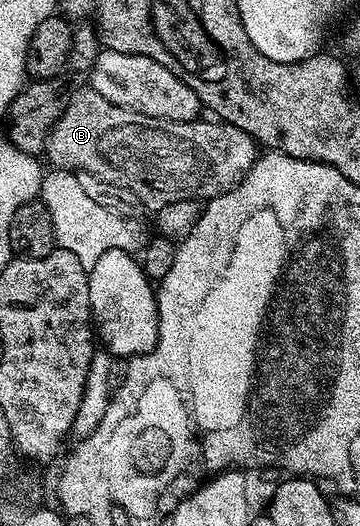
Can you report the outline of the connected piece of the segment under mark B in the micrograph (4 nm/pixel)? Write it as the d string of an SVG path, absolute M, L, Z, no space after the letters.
M87 87L84 88L84 93L79 93L70 98L67 102L67 107L57 119L57 123L51 128L51 132L47 135L47 144L45 146L45 154L52 162L50 163L56 169L67 169L78 171L80 174L87 173L91 177L96 177L109 183L110 185L119 185L124 191L132 193L140 206L144 210L154 211L165 207L165 203L178 203L179 200L186 197L193 197L196 199L210 199L218 197L221 193L227 193L233 188L236 188L247 177L247 172L255 166L257 160L257 142L255 138L250 137L245 131L241 131L237 127L226 123L220 123L218 120L210 119L211 121L203 121L204 119L196 119L194 121L158 121L156 117L149 115L141 115L132 109L125 107L117 107L113 103L109 103L109 99L105 99L101 95L97 95L95 90Z

